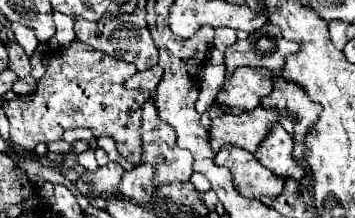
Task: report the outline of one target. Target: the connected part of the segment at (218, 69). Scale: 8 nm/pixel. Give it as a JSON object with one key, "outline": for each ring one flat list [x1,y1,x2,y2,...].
{"outline":[[212,47,203,62,198,79,200,83,199,97,195,103,195,109,203,114,214,103,215,97,222,88,225,79,224,54]]}

